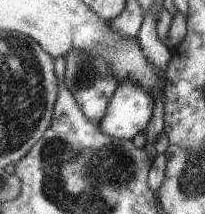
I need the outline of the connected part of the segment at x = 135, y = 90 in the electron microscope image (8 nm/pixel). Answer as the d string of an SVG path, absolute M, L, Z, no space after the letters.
M121 80L107 102L103 117L98 121L99 131L120 140L131 140L139 131L143 131L147 122L153 117L152 95L139 84Z

